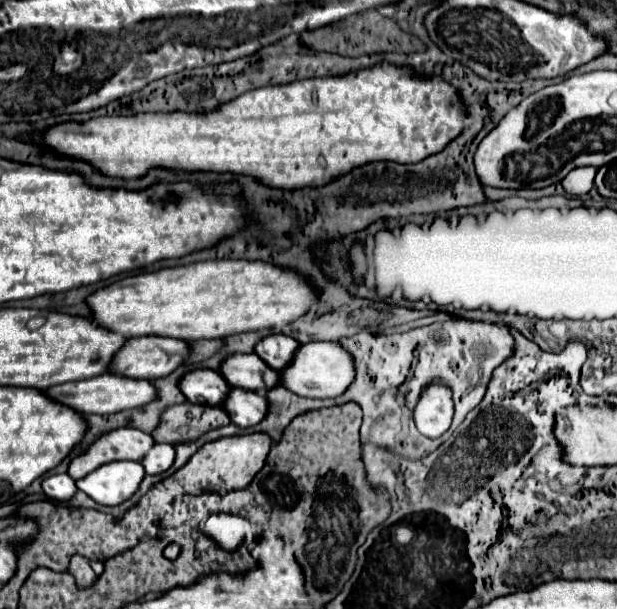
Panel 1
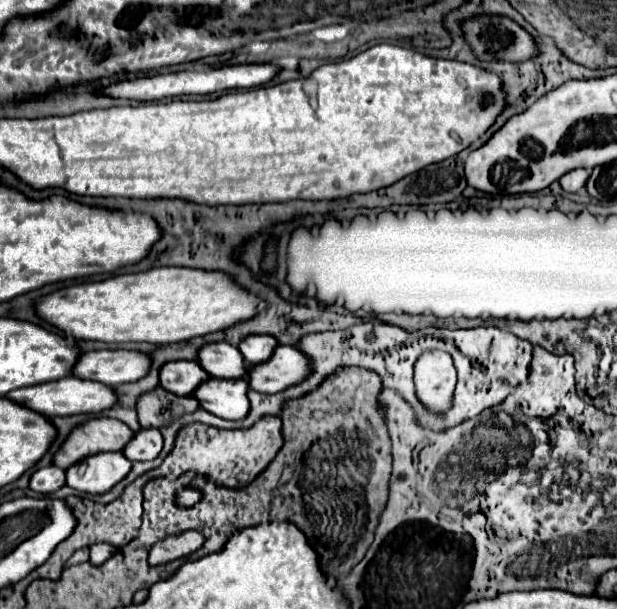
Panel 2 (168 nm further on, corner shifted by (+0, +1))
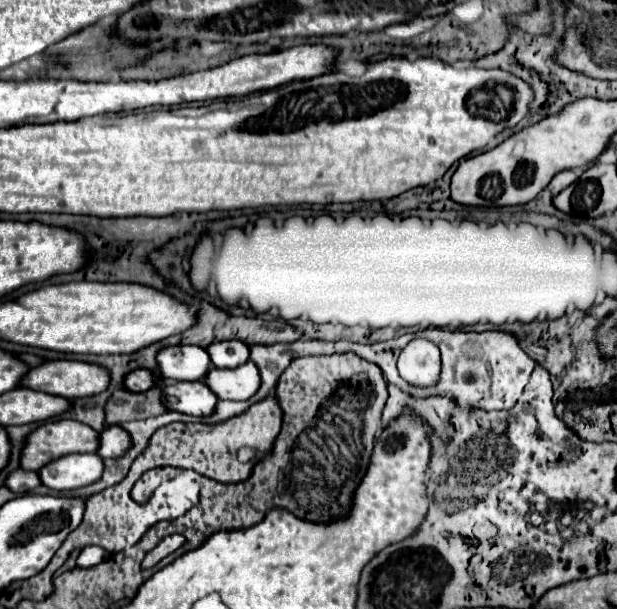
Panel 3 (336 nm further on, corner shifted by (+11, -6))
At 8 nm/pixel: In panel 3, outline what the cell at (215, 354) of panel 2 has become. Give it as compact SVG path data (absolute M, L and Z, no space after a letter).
M170 346L158 354L160 374L166 380L204 380L212 368L210 354L200 346Z

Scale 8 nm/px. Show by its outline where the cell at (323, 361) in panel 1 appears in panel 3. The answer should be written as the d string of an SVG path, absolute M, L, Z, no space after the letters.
M248 360L234 370L212 368L204 382L220 400L248 400L260 388L260 370L252 360Z

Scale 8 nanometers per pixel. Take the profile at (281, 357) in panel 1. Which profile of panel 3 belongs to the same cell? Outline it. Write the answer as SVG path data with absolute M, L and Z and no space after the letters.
M240 340L214 342L208 346L208 354L216 368L238 368L250 358L250 348Z

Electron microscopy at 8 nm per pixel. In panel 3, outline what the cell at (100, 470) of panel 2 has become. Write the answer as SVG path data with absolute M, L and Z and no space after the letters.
M72 454L42 468L40 480L52 490L76 490L102 478L104 460L98 454Z

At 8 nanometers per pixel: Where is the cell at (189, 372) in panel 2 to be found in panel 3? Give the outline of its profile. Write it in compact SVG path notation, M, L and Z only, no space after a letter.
M134 370L126 376L124 384L130 392L146 392L148 388L154 388L162 378L152 370Z

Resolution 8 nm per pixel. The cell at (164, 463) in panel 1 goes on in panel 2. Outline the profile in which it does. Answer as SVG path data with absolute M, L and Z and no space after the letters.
M141 429L123 447L123 455L129 461L147 461L147 459L155 459L161 447L163 447L163 437L159 429Z

